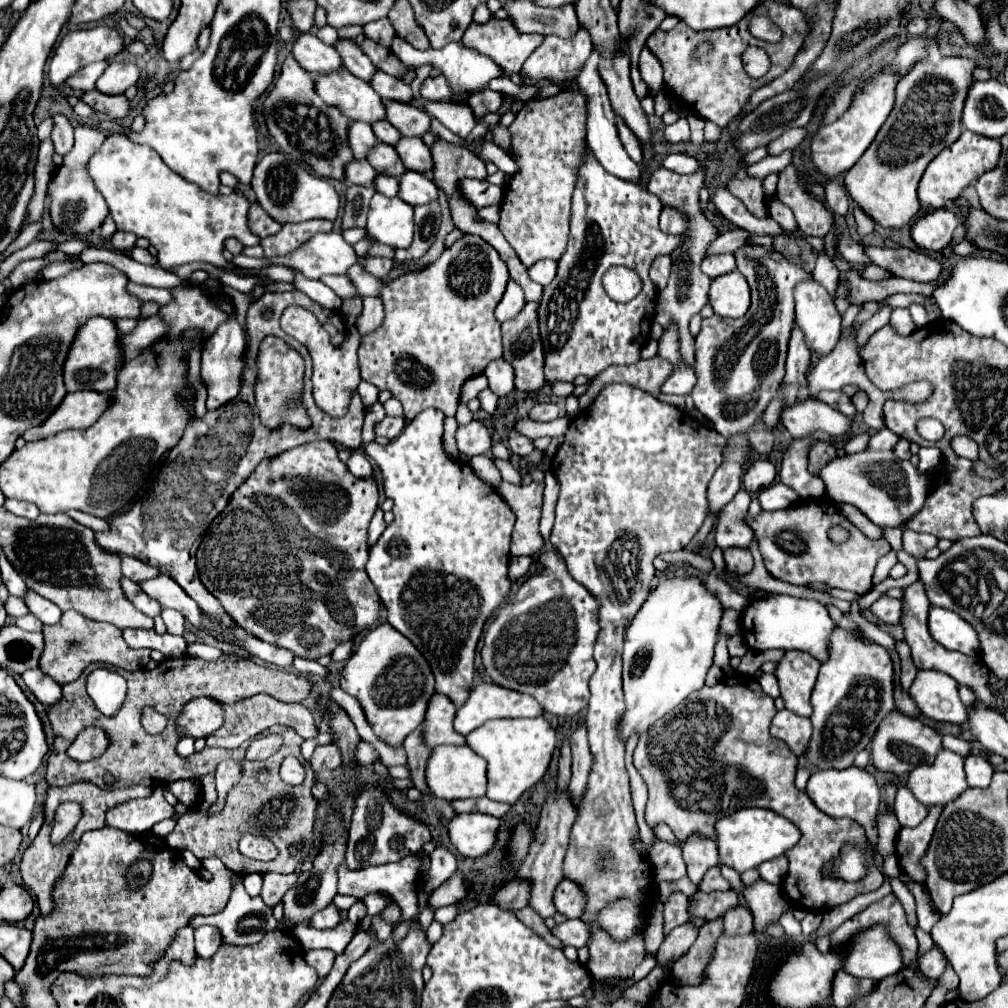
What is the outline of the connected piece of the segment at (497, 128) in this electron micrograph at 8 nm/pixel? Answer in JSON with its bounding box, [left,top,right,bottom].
[488,124,512,156]

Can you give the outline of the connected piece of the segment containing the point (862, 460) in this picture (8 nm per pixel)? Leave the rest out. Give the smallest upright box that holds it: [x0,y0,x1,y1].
[818,428,928,526]

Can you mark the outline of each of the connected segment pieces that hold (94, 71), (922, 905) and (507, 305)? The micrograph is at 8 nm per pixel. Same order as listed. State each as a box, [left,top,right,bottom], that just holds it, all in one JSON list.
[[66,60,108,90],[908,884,940,932],[494,278,524,322]]

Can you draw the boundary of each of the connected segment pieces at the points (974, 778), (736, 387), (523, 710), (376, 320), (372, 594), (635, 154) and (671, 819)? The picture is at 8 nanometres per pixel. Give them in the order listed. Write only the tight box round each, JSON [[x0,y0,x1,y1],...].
[[964,756,992,788],[692,244,810,454],[454,682,544,736],[356,296,384,334],[196,442,380,660],[616,118,642,164],[634,674,884,912]]

